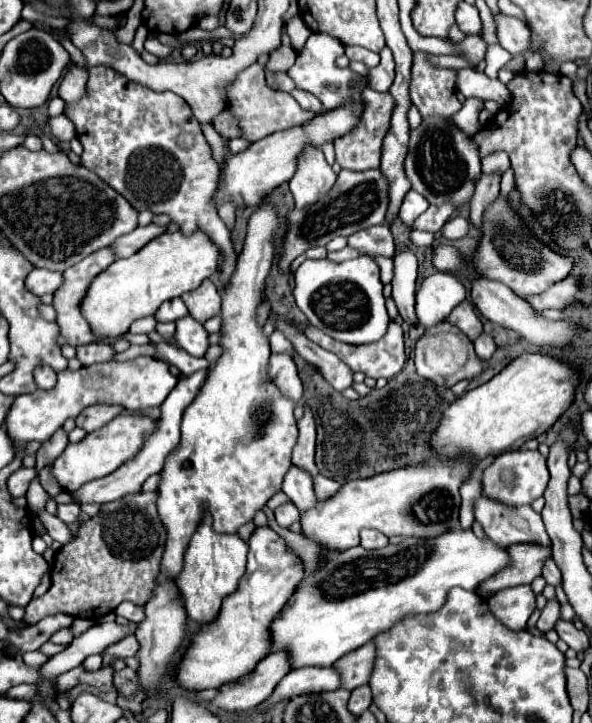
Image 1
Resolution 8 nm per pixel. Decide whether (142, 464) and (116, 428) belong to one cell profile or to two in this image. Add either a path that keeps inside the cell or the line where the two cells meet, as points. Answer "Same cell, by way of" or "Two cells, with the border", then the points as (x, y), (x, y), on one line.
Two cells, with the border (89, 483), (89, 481), (110, 475), (121, 465), (124, 465), (125, 461), (136, 457), (145, 439), (150, 437), (151, 433), (155, 431), (156, 421)

